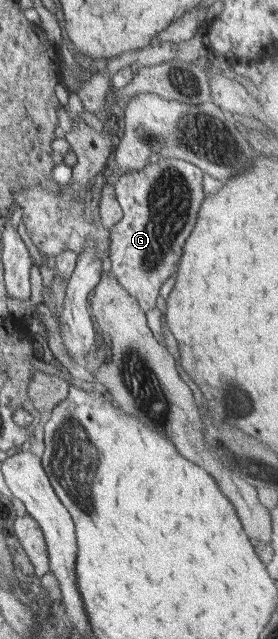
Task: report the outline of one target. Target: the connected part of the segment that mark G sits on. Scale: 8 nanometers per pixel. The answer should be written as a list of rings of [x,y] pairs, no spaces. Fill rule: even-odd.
[[[154,158],[152,162],[138,171],[122,172],[114,184],[114,193],[116,193],[116,199],[122,208],[123,217],[116,225],[109,228],[111,273],[139,302],[145,313],[156,308],[160,288],[178,271],[182,246],[196,226],[196,216],[198,216],[202,200],[205,199],[204,191],[202,191],[202,176],[203,172],[200,167],[185,160]]]

